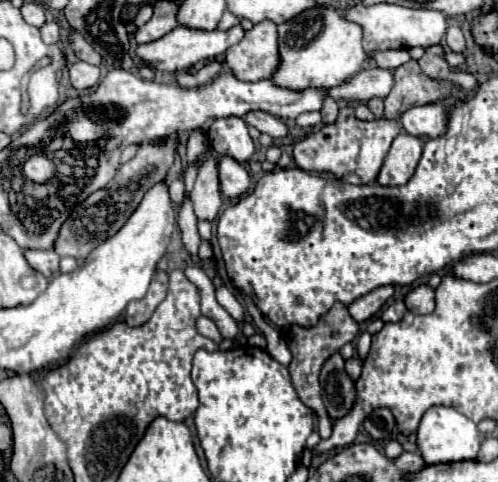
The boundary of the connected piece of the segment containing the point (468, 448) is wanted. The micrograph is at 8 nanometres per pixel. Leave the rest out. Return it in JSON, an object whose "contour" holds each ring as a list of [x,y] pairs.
{"contour":[[[439,405],[439,407],[427,409],[419,423],[419,429],[417,429],[417,447],[419,447],[427,465],[477,459],[479,445],[481,445],[481,435],[477,431],[477,425],[463,413],[455,411],[453,407]]]}

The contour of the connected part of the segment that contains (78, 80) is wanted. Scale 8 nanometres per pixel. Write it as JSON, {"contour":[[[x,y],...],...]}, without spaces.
{"contour":[[[75,61],[69,65],[69,79],[71,79],[71,85],[79,91],[83,89],[91,89],[99,83],[99,77],[101,77],[101,69],[91,65],[91,63],[83,63],[83,61]]]}

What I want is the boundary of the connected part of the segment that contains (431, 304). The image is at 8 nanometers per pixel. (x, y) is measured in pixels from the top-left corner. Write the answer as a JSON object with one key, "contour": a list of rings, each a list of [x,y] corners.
{"contour":[[[419,285],[405,297],[405,305],[413,313],[431,313],[435,309],[435,291],[429,285]]]}

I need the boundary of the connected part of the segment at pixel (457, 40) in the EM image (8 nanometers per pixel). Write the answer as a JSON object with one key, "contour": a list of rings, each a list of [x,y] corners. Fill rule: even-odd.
{"contour":[[[449,27],[445,41],[447,41],[447,47],[453,49],[453,51],[465,51],[467,49],[465,37],[463,37],[463,33],[461,33],[459,27]]]}

